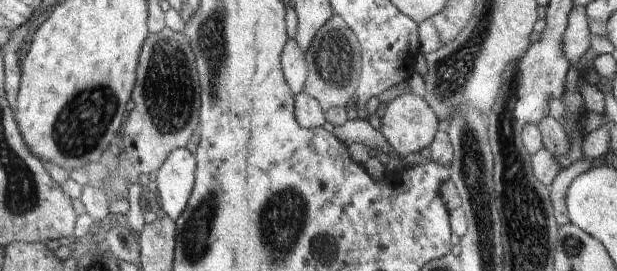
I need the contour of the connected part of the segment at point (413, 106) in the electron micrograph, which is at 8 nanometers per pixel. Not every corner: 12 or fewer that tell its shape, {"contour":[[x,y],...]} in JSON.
{"contour":[[410,92],[387,104],[379,130],[399,156],[429,147],[441,122]]}

